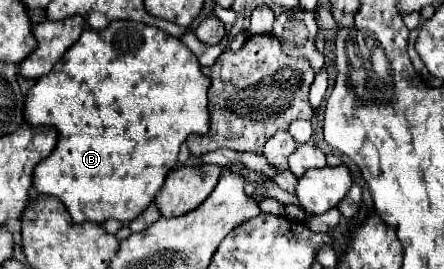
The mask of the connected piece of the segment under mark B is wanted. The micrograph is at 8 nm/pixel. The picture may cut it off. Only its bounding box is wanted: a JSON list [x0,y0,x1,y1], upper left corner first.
[26,21,210,223]

